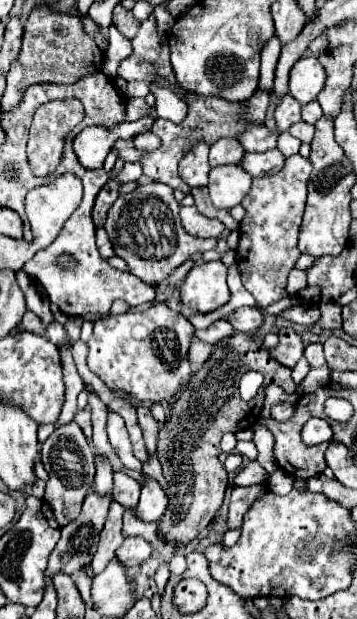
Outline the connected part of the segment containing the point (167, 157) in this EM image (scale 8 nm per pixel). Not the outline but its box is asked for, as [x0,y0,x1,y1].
[139,91,245,193]

